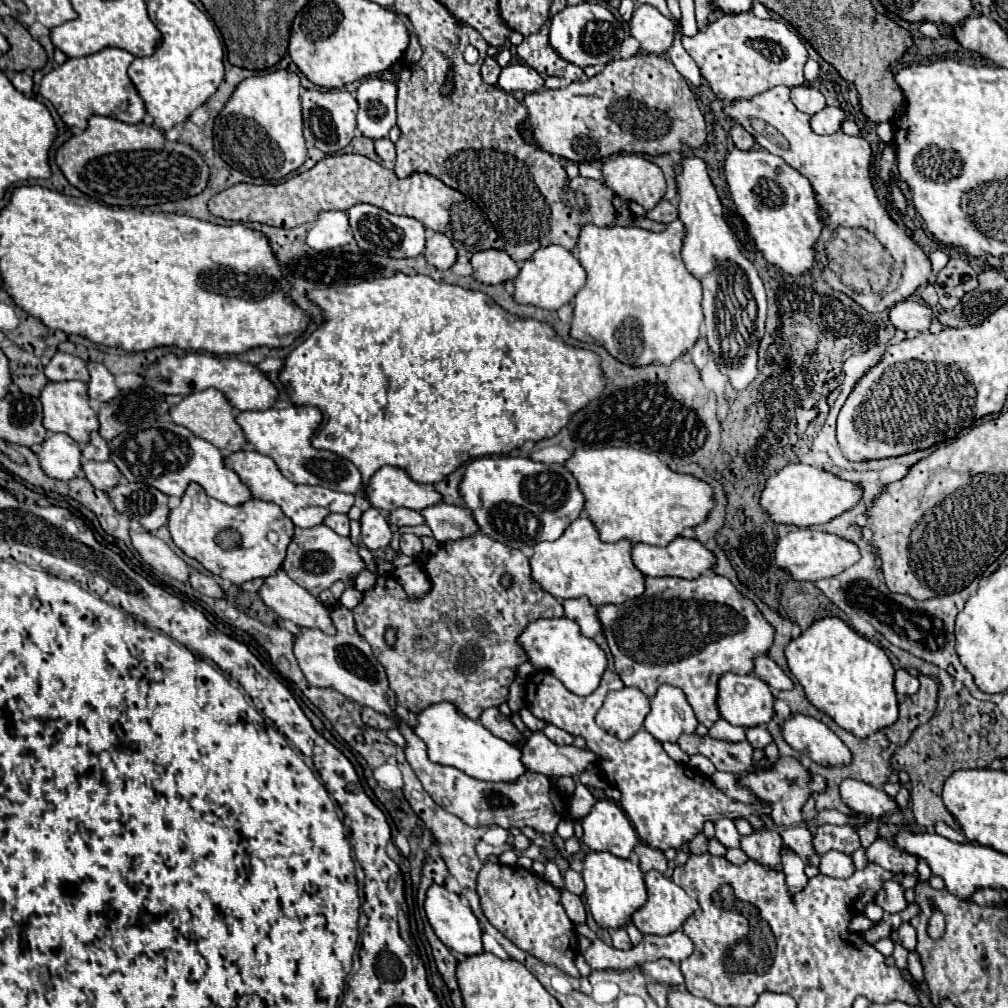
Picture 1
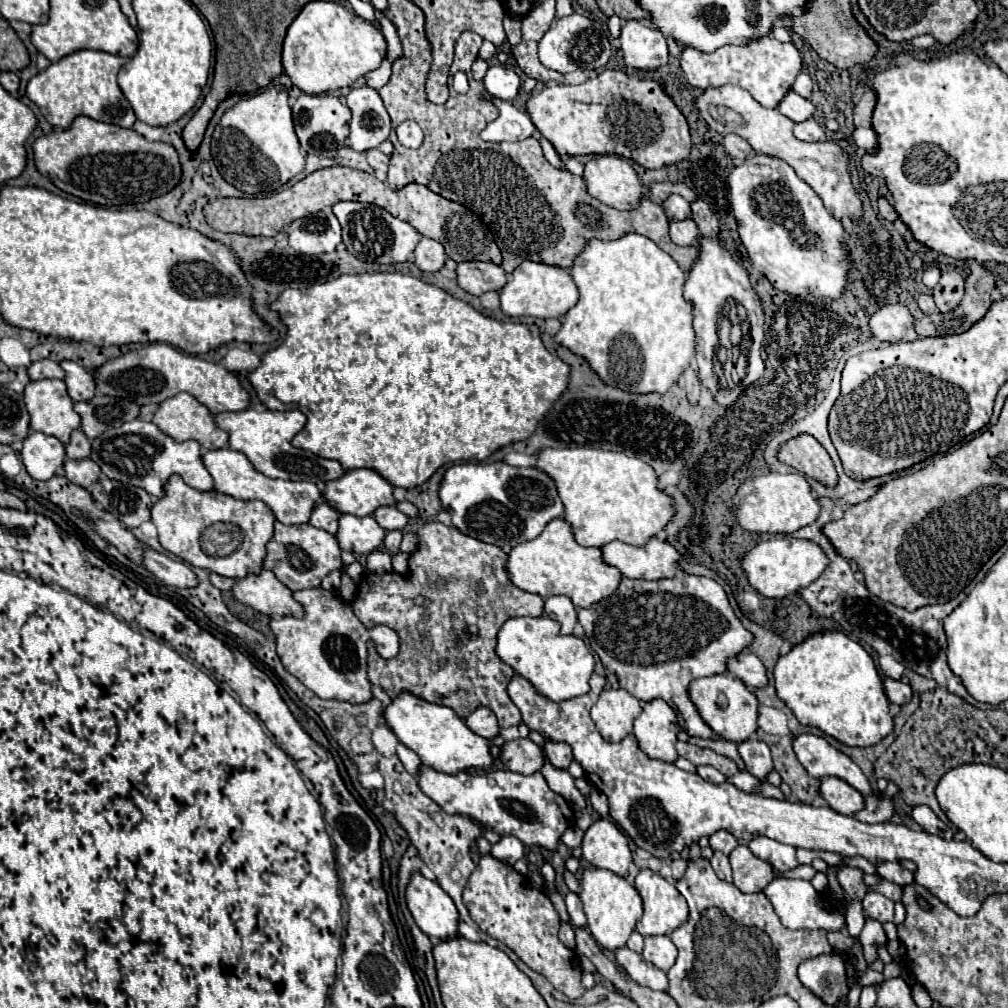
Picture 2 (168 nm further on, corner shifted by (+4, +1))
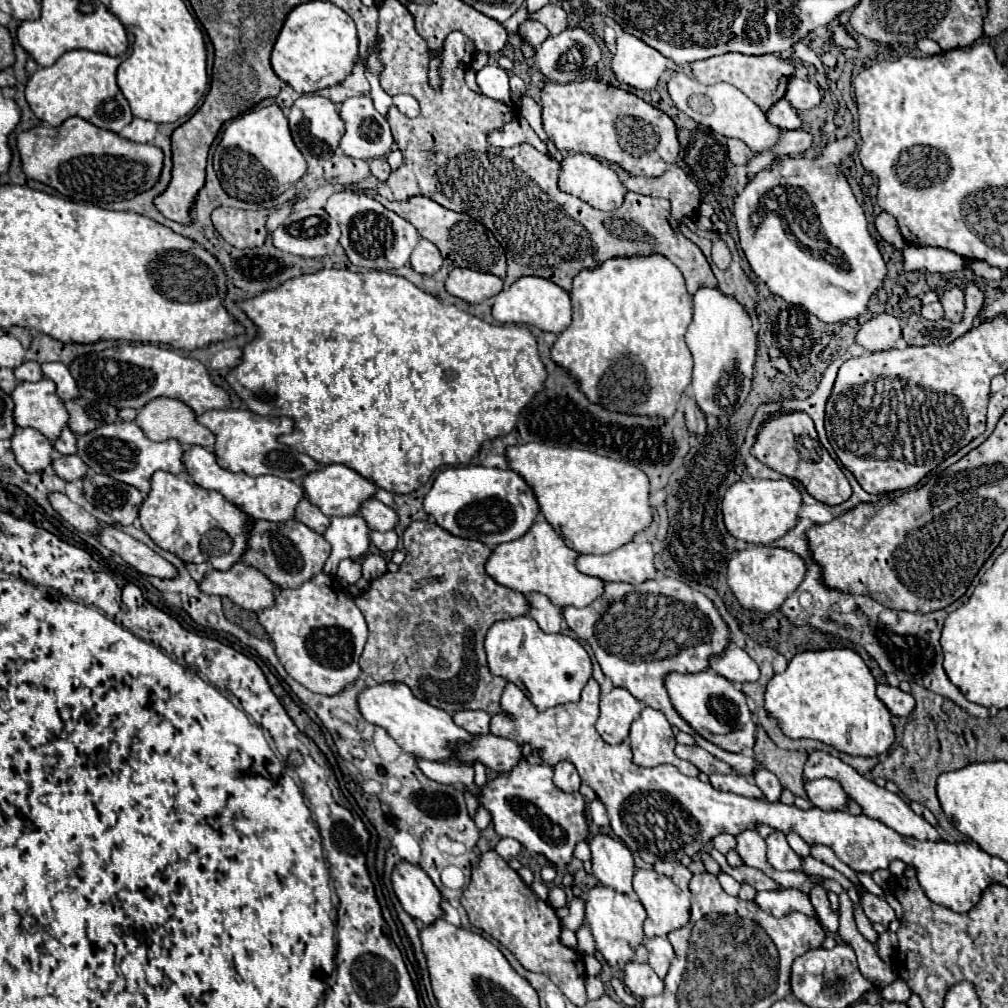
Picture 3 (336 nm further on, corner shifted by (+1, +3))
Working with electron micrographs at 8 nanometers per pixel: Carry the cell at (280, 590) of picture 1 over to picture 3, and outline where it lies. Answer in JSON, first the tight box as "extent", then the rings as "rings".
{"extent":[199,562,275,612],"rings":[[[235,562],[227,572],[211,568],[199,586],[205,594],[227,596],[237,606],[251,612],[275,604],[275,584],[265,574],[259,574],[259,570],[251,570],[245,562]]]}

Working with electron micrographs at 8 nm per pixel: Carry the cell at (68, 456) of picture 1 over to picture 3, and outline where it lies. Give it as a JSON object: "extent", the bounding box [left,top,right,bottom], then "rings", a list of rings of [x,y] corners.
{"extent":[11,428,53,472],"rings":[[[21,428],[11,438],[11,450],[17,458],[17,464],[25,472],[43,472],[47,466],[51,466],[51,454],[53,454],[53,442],[43,438],[39,430],[35,428]]]}

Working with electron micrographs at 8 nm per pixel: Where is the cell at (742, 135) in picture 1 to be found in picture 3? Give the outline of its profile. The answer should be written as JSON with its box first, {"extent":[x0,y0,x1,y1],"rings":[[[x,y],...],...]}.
{"extent":[727,138,755,164],"rings":[[[729,138],[727,150],[729,150],[729,160],[733,164],[747,164],[755,156],[755,152],[739,138]]]}

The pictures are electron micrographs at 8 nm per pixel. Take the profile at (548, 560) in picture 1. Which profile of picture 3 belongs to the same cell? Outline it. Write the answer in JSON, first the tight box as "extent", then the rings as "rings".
{"extent":[485,520,605,608],"rings":[[[539,520],[521,540],[495,546],[485,568],[489,576],[493,576],[493,580],[501,586],[507,586],[523,594],[545,594],[555,606],[583,608],[589,606],[595,598],[599,598],[599,594],[603,594],[605,582],[601,578],[591,578],[579,572],[575,566],[575,558],[579,556],[581,554],[575,554],[575,550],[571,550],[565,544],[565,540],[559,538],[559,534],[555,534],[555,528],[547,520]]]}

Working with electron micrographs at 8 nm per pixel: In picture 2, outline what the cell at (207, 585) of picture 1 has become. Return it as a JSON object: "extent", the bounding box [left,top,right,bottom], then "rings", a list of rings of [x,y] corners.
{"extent":[142,546,196,588],"rings":[[[148,546],[144,548],[144,554],[142,554],[142,566],[168,586],[192,588],[192,584],[196,584],[194,572],[182,560],[172,560],[166,554],[154,552]]]}

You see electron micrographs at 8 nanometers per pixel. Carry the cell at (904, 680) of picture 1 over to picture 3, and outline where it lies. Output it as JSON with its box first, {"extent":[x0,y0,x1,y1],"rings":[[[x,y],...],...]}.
{"extent":[877,684,915,716],"rings":[[[879,684],[877,696],[895,716],[907,716],[915,706],[915,698],[909,692],[903,692],[901,688],[895,688],[889,684]]]}

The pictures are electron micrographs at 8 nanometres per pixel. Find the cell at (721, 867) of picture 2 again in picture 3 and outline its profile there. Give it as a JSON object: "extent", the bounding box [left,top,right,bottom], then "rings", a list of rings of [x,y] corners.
{"extent":[717,870,739,896],"rings":[[[721,870],[717,878],[719,878],[719,882],[721,882],[721,886],[723,886],[723,890],[725,890],[727,894],[735,896],[735,894],[739,892],[739,882],[737,882],[733,876],[729,876],[729,874],[725,874],[725,872]]]}

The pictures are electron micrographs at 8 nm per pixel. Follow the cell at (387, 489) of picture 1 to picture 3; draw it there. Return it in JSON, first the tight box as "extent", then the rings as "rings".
{"extent":[303,464,377,516],"rings":[[[329,464],[329,466],[323,466],[323,470],[319,472],[313,472],[305,478],[303,482],[303,490],[307,494],[307,498],[321,508],[323,514],[327,516],[353,516],[361,510],[363,502],[367,502],[369,498],[375,496],[377,492],[377,486],[363,478],[359,472],[343,466],[343,464]]]}

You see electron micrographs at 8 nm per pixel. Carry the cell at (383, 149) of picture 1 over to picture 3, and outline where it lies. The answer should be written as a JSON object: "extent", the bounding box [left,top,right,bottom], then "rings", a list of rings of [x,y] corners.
{"extent":[371,158,391,180],"rings":[[[373,158],[371,162],[371,174],[377,178],[377,180],[387,180],[389,178],[389,172],[391,172],[391,166],[387,164],[385,158]]]}

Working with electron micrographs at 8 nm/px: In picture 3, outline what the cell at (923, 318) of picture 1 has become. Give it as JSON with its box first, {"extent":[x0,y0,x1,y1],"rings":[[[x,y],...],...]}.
{"extent":[857,314,901,350],"rings":[[[879,314],[865,322],[857,332],[857,344],[867,350],[889,350],[895,348],[895,342],[901,338],[901,322],[891,314]]]}

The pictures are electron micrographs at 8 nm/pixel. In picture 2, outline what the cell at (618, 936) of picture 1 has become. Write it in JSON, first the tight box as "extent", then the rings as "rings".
{"extent":[616,946,668,992],"rings":[[[626,946],[618,948],[616,962],[626,970],[628,978],[634,980],[636,984],[652,988],[652,990],[660,990],[660,992],[664,992],[668,988],[668,976],[662,970],[658,970],[656,966],[648,964],[638,952],[628,950]]]}

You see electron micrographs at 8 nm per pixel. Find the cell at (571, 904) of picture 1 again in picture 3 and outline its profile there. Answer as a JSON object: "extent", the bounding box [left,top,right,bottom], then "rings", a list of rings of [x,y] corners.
{"extent":[549,886,567,910],"rings":[[[557,886],[549,888],[549,904],[551,904],[555,910],[567,906],[567,896],[565,896],[563,888],[557,888]]]}

